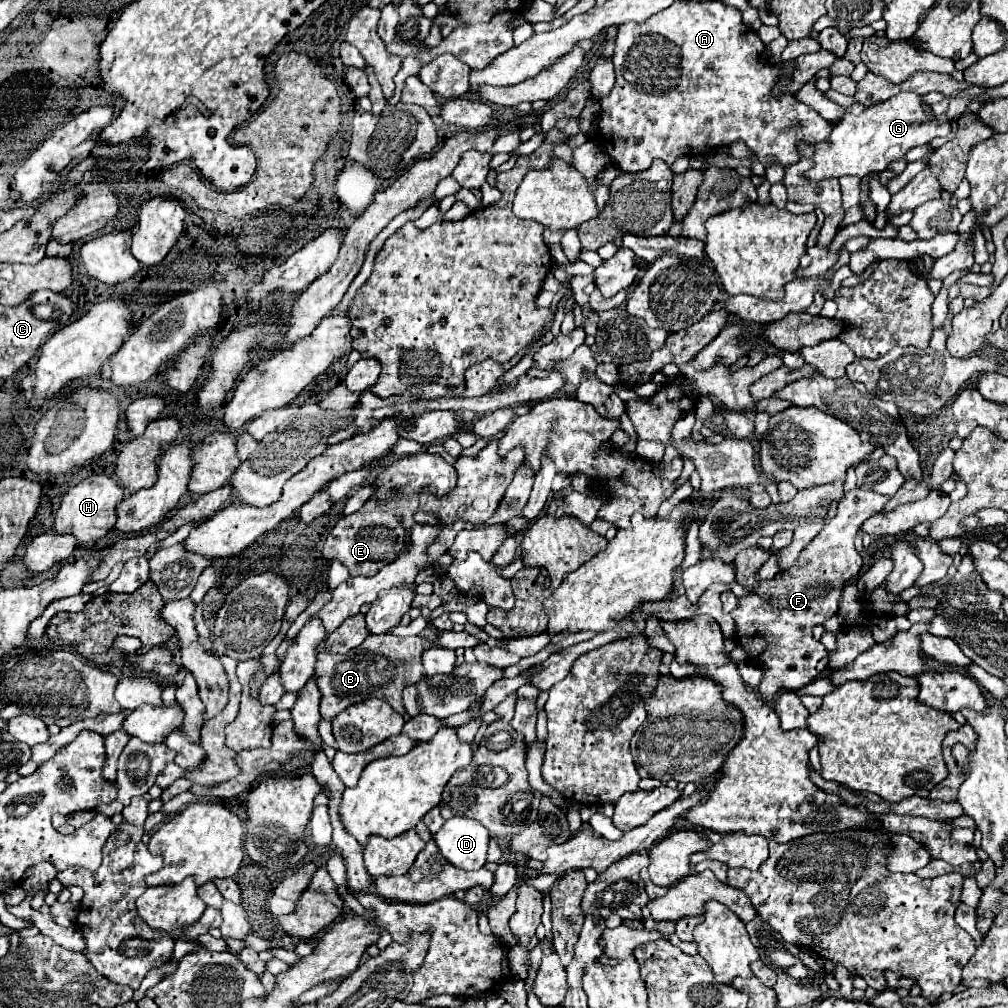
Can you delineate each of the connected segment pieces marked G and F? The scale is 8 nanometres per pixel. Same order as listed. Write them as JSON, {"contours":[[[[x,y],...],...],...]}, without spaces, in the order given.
{"contours":[[[[901,92],[885,102],[869,106],[863,114],[845,114],[839,124],[833,126],[831,138],[823,146],[815,146],[813,166],[805,172],[807,180],[821,182],[825,178],[857,176],[863,178],[873,172],[883,172],[895,160],[901,160],[907,150],[923,146],[935,136],[947,136],[951,132],[949,124],[933,124],[925,118],[921,96],[911,92]]],[[[851,490],[841,498],[835,518],[831,518],[811,544],[801,550],[795,564],[775,574],[773,580],[757,578],[757,572],[769,560],[771,550],[751,546],[733,560],[737,582],[749,590],[747,596],[739,598],[739,606],[731,612],[737,634],[735,642],[747,650],[749,660],[763,668],[759,694],[765,702],[773,702],[775,694],[781,690],[795,692],[807,686],[827,670],[829,654],[823,644],[813,638],[813,628],[839,612],[845,580],[853,578],[863,568],[863,560],[853,546],[855,534],[869,516],[885,508],[887,500],[887,496],[871,490]]]]}

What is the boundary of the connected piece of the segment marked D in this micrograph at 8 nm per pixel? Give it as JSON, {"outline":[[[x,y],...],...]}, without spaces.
{"outline":[[[459,816],[443,824],[443,828],[433,836],[439,852],[457,868],[479,870],[487,864],[489,832],[479,822]]]}

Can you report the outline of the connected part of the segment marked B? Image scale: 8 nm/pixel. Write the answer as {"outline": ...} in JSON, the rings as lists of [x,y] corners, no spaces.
{"outline":[[[385,634],[385,636],[369,636],[361,646],[349,650],[347,654],[331,654],[331,652],[317,654],[315,680],[319,690],[323,692],[321,718],[333,720],[347,706],[359,704],[369,698],[381,698],[389,702],[391,708],[403,716],[405,714],[403,688],[417,684],[419,680],[425,678],[421,654],[431,646],[433,646],[431,640],[419,636],[399,638],[393,634]]]}

